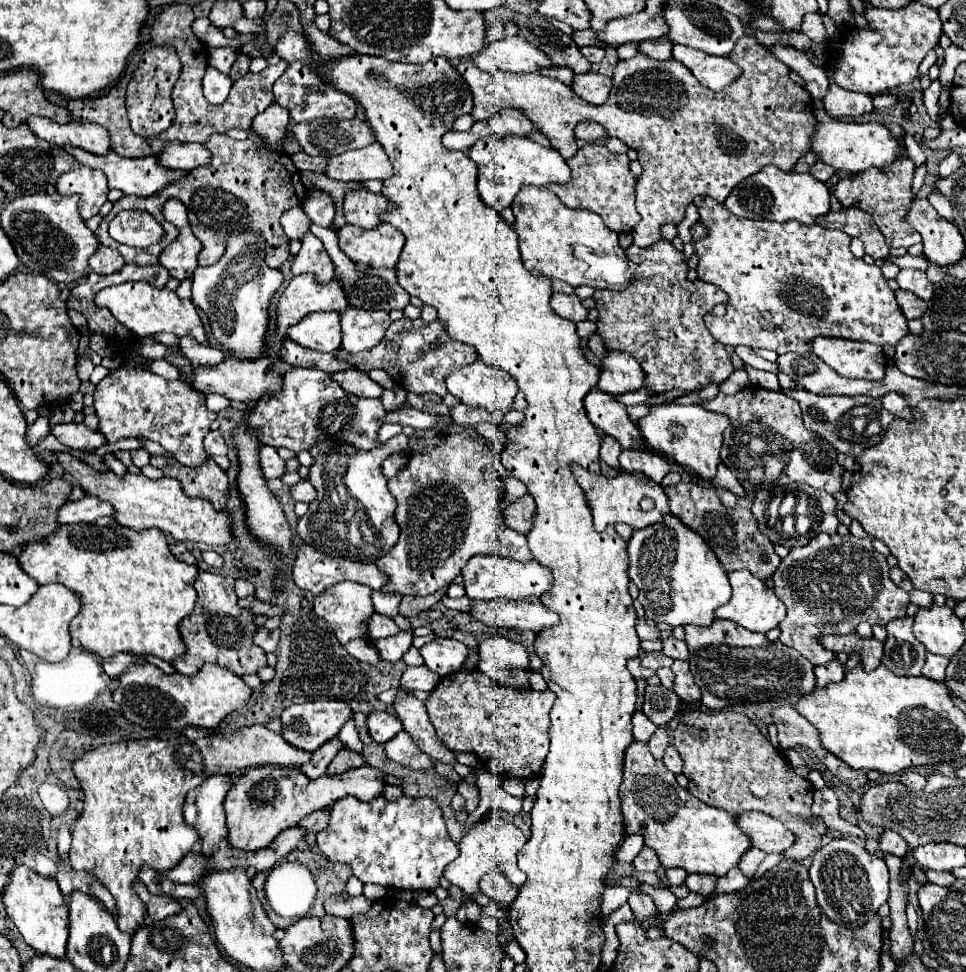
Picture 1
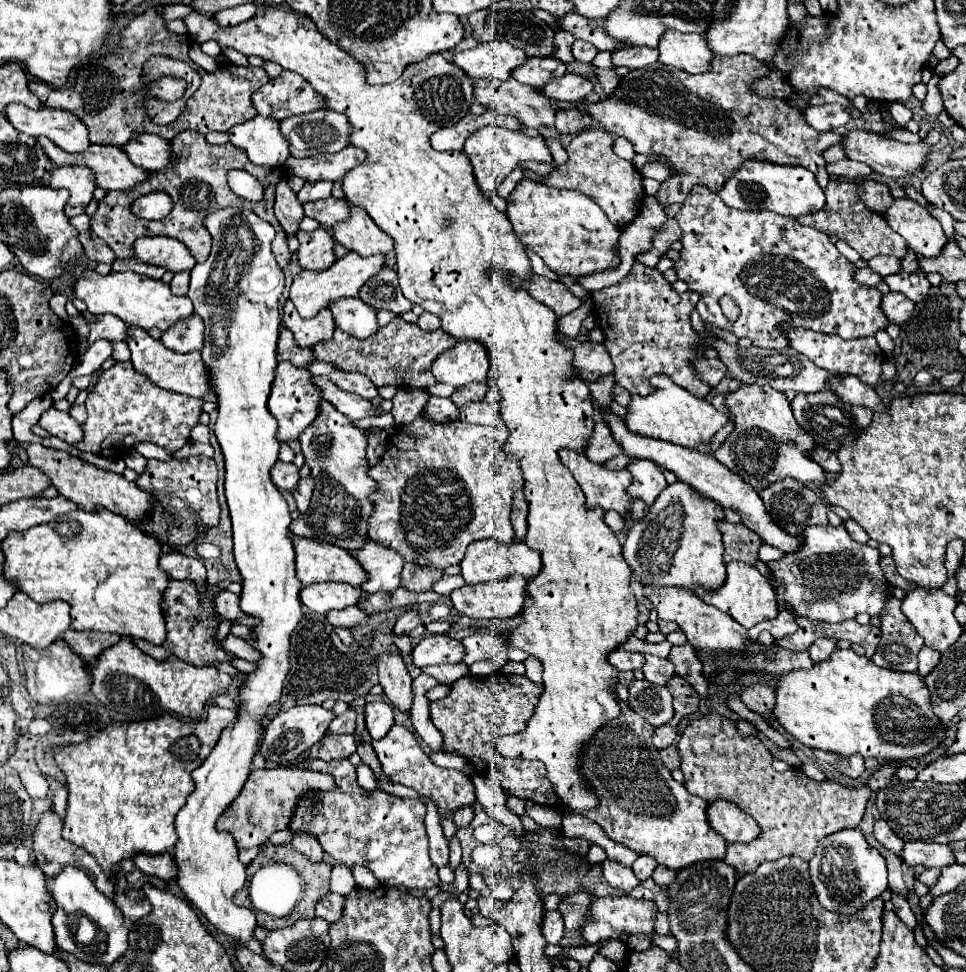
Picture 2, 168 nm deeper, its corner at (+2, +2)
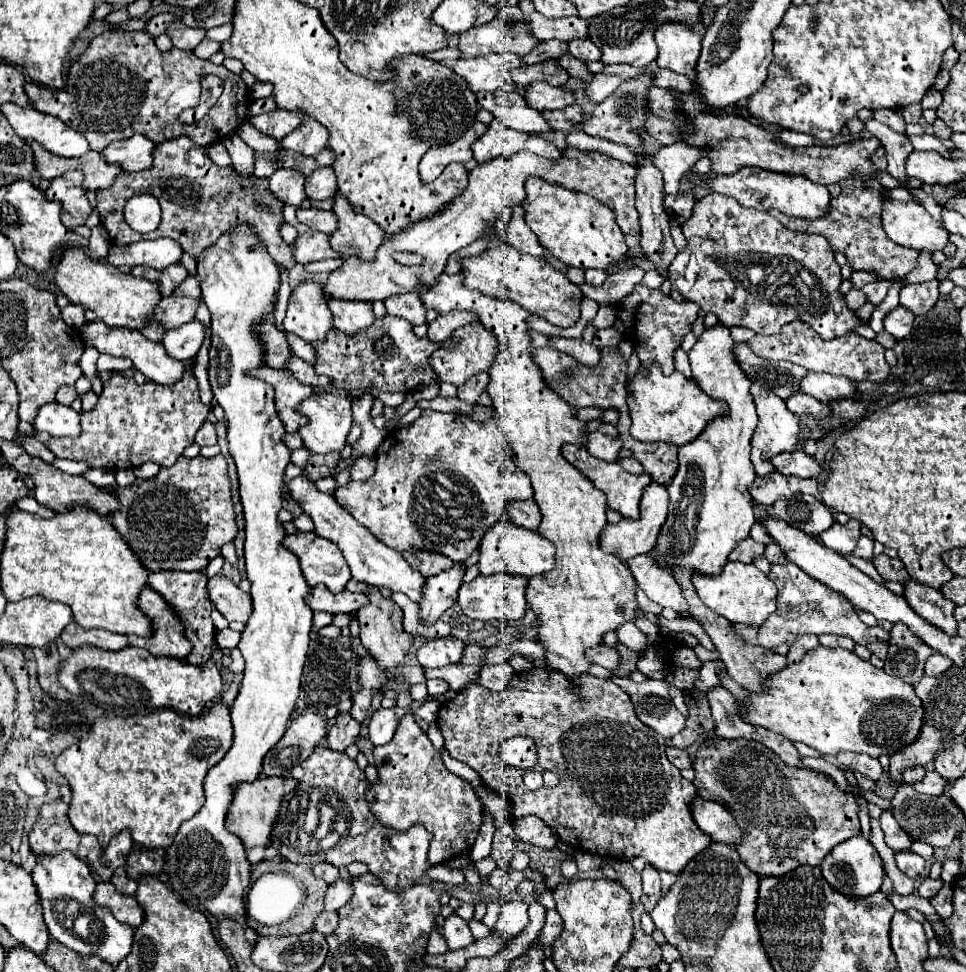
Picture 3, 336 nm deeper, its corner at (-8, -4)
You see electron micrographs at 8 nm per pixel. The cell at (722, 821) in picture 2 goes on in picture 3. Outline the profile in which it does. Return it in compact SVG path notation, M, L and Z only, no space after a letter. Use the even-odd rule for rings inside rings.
M696 796L690 802L690 812L694 822L702 832L706 832L714 842L726 842L726 844L738 844L742 838L742 832L738 830L738 824L734 822L732 814L714 800L702 800Z

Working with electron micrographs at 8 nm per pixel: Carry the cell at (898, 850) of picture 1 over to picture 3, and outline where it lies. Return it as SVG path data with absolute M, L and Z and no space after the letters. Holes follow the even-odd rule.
M884 810L884 812L882 812L882 816L880 816L880 824L882 824L884 840L886 840L886 844L888 844L894 852L906 850L906 848L912 844L912 838L900 828L900 824L896 822L896 818L892 816L890 810Z

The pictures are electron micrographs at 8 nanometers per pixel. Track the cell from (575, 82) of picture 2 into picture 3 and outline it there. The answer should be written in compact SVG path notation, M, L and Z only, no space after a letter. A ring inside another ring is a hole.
M532 82L530 86L526 86L524 100L530 108L544 112L544 110L558 110L562 106L574 104L574 94L566 94L564 90L554 88L546 82Z

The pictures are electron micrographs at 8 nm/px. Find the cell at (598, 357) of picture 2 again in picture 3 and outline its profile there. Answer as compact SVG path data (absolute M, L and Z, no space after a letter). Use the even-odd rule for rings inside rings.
M548 336L550 346L556 350L562 350L574 358L578 358L578 362L586 364L586 366L596 366L598 364L598 348L594 348L592 344L584 342L584 340L576 340L576 338L562 338L562 336Z

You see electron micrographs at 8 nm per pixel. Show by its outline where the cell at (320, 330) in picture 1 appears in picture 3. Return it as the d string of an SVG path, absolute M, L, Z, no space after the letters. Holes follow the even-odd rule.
M306 280L292 290L288 298L284 328L306 342L326 338L328 330L332 328L332 318L324 300L322 286L318 282Z

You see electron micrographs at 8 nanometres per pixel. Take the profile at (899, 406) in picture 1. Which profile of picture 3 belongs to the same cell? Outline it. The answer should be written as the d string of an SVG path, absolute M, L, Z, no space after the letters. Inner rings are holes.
M808 372L800 380L800 392L810 394L822 402L842 400L854 396L854 382L850 382L848 378L838 378L834 374Z

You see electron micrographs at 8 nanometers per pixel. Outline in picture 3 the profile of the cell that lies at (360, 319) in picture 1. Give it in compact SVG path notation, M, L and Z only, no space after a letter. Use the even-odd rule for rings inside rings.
M326 296L326 304L332 312L332 326L346 332L346 334L354 334L358 330L364 330L364 328L372 326L372 322L376 320L370 302L338 300L338 298Z

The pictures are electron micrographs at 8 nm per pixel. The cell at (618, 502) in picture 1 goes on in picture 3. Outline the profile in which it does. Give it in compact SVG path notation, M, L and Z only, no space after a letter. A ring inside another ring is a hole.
M564 444L562 456L566 460L570 460L588 480L592 480L594 486L604 490L604 494L608 498L608 506L612 510L616 510L616 512L620 512L622 516L628 516L628 518L638 518L638 504L640 504L642 492L652 482L652 478L648 474L640 474L640 476L630 474L618 462L602 462L602 460L594 458L592 454L588 454L588 450L584 446L576 446L576 444Z

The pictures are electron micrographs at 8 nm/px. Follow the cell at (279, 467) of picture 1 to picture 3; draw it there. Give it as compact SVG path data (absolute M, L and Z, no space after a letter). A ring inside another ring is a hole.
M304 476L294 478L288 486L290 486L290 492L292 492L292 498L296 502L300 502L302 510L312 518L312 522L316 526L314 532L318 532L322 538L328 538L334 544L338 544L338 548L344 554L344 558L350 566L350 572L356 580L372 584L376 588L386 586L392 592L404 592L414 602L422 600L422 590L424 590L426 578L418 570L410 568L410 564L396 550L392 550L392 548L384 546L382 542L378 542L370 530L366 530L362 524L358 524L354 518L350 518L350 514L346 514L346 510L342 510L334 502L332 494L320 492L316 488L316 484L312 484Z

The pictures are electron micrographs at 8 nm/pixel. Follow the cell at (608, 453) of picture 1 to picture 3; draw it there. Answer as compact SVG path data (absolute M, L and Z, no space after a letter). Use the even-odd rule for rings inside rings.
M602 424L598 430L586 436L586 448L592 456L614 462L618 460L618 452L622 448L622 440L618 436L618 430L614 424Z

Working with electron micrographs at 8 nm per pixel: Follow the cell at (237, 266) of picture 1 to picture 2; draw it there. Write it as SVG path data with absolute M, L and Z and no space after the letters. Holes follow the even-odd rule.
M226 208L226 210L214 212L214 214L206 220L206 224L208 224L208 230L210 230L210 234L212 234L212 238L214 238L214 244L212 244L212 252L210 252L208 260L206 260L204 264L196 264L196 266L192 268L192 278L190 278L188 298L194 302L194 314L198 314L198 316L204 320L204 324L206 324L206 332L204 332L204 348L202 348L202 360L204 360L204 364L206 364L208 368L212 368L212 390L218 394L218 420L216 420L216 424L214 424L214 434L216 434L216 438L218 438L218 442L220 442L220 446L222 446L224 460L226 460L226 484L224 484L224 486L226 486L226 500L228 500L228 508L230 508L230 516L232 516L232 528L234 528L234 558L236 558L238 570L240 570L240 574L242 574L242 578L244 578L244 582L242 582L244 590L242 590L242 594L240 594L240 608L242 608L246 614L256 616L256 618L262 620L258 626L254 626L256 640L250 642L254 648L258 648L258 650L262 652L262 660L258 662L258 670L256 670L256 672L246 674L246 680L244 680L244 684L242 684L242 688L240 688L240 694L238 694L238 700L240 700L238 722L236 722L234 726L228 726L228 728L222 732L222 736L220 736L216 748L210 752L210 756L204 760L204 764L192 772L192 780L194 780L196 788L194 788L194 792L188 796L188 800L186 800L186 804L180 808L180 812L176 814L176 832L178 832L178 838L180 838L180 840L178 840L178 844L174 846L174 850L176 850L174 858L176 858L178 866L180 866L180 872L178 872L178 886L182 888L182 892L186 894L186 898L188 898L188 900L190 900L190 902L192 902L192 904L194 904L194 906L196 906L196 908L206 916L206 920L208 920L208 922L210 922L218 932L224 932L224 934L230 936L236 944L244 944L244 946L248 946L248 942L254 938L254 930L256 930L256 926L258 926L258 924L256 924L256 914L254 914L252 908L244 908L244 906L234 904L234 894L236 894L238 890L242 890L242 888L244 888L244 882L246 882L246 866L244 866L244 864L240 862L240 858L238 858L238 848L236 848L234 836L232 836L230 832L216 832L214 824L216 824L216 818L220 816L220 810L224 810L224 808L226 808L226 806L228 806L228 804L238 796L240 788L244 786L244 780L246 780L248 774L250 774L250 762L252 762L252 756L256 754L258 744L260 744L260 740L262 740L262 734L260 734L260 720L264 718L268 706L274 704L274 702L280 698L280 694L282 694L284 678L286 678L288 668L290 668L290 664L288 664L288 642L290 642L290 634L294 632L294 628L296 628L296 624L298 624L298 620L300 620L300 616L302 616L302 614L300 614L300 596L298 596L302 584L300 584L300 580L298 580L296 574L294 574L294 546L292 546L292 534L290 534L290 522L292 522L292 518L290 518L288 504L286 504L284 496L280 494L280 490L278 490L278 488L272 484L272 480L270 480L270 468L272 468L272 464L278 460L278 448L280 448L280 444L278 444L278 440L274 438L274 434L276 434L276 418L268 412L268 406L266 406L266 400L268 400L268 394L270 394L270 384L272 384L272 380L274 380L274 376L276 376L276 364L278 364L278 360L276 360L276 342L278 342L278 332L280 332L278 300L280 300L282 290L284 290L284 274L282 274L282 268L276 264L276 260L274 260L274 256L272 256L270 242L274 240L274 228L272 228L266 220L258 218L256 214L252 214L252 212L246 210L246 208Z

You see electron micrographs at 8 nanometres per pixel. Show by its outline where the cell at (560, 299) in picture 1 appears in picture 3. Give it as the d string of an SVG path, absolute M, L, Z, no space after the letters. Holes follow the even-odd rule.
M504 242L484 250L478 256L462 258L460 266L462 266L464 282L468 288L478 290L492 298L512 300L520 308L530 310L532 314L538 314L540 318L544 318L546 322L558 328L570 328L580 318L580 302L582 302L580 288L572 284L564 272L550 266L546 258L522 254L514 250L508 242Z

